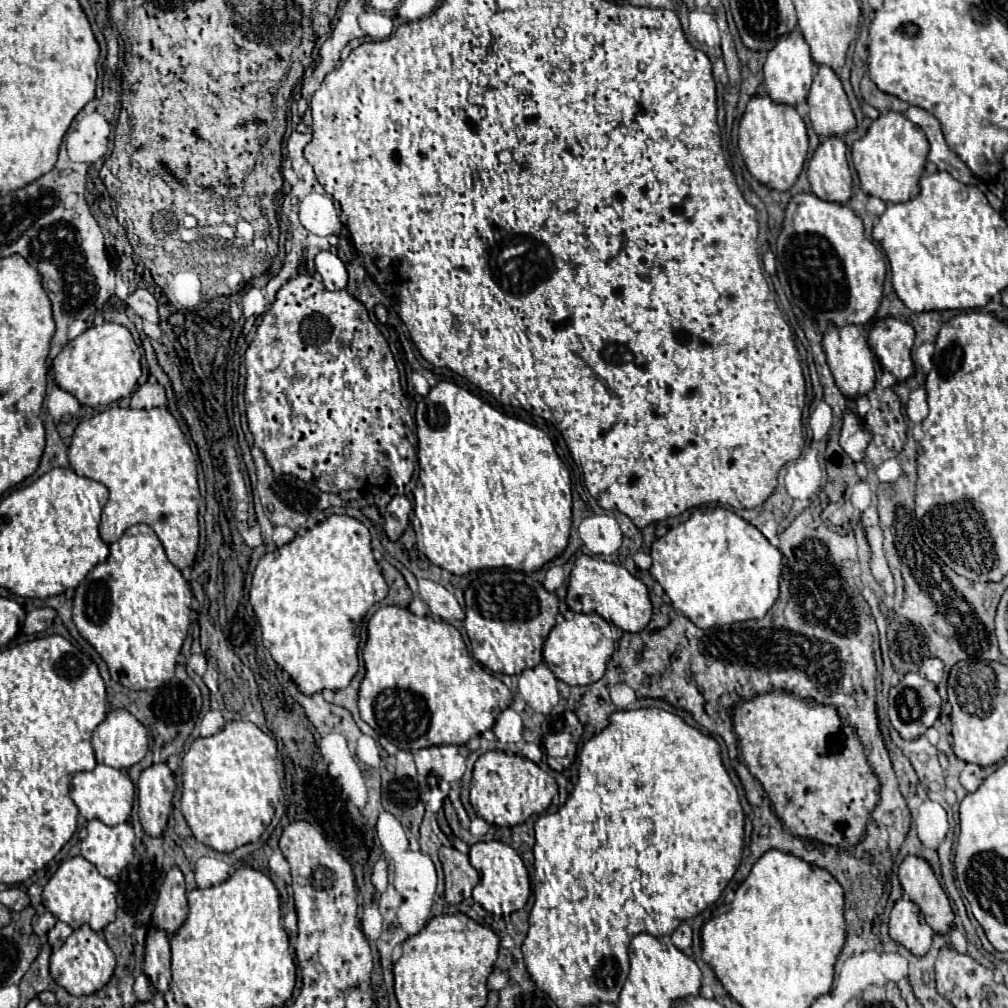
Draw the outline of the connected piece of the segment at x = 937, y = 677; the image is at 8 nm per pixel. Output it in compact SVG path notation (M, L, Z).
M926 659L920 671L930 683L938 685L942 681L942 675L944 675L944 665L942 665L940 659Z

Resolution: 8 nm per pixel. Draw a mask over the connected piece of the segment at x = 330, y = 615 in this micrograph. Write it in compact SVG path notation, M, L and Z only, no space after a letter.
M332 515L314 529L296 535L288 545L266 553L254 571L250 605L262 627L264 647L280 669L284 669L302 693L320 693L324 689L344 689L358 673L360 625L368 609L388 595L388 585L372 555L370 531L348 515Z

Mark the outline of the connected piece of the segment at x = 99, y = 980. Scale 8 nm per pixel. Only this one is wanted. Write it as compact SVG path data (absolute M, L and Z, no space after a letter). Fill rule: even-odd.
M82 925L80 929L76 929L66 939L66 943L50 957L50 975L70 995L92 995L94 991L102 989L110 981L114 967L116 967L116 959L112 949L106 945L104 937L100 937L88 925Z

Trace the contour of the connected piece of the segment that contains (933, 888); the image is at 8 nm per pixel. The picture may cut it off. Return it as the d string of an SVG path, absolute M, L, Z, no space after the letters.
M908 855L898 867L898 879L904 893L924 913L928 925L936 933L948 933L954 921L954 913L930 863L922 857Z

